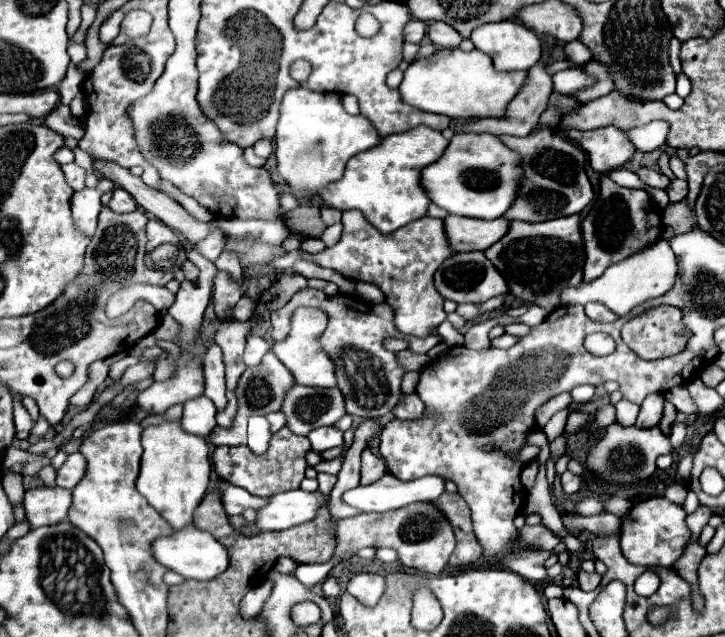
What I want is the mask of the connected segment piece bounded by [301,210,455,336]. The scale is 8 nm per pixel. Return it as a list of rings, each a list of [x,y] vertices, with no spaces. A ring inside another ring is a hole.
[[[359,210],[342,212],[341,222],[343,230],[335,246],[329,246],[317,254],[301,252],[301,258],[323,268],[333,268],[351,280],[377,284],[395,312],[395,328],[399,332],[409,336],[433,334],[433,330],[447,316],[443,310],[443,296],[433,286],[433,274],[443,260],[455,254],[447,240],[443,220],[425,216],[391,234],[381,234]]]

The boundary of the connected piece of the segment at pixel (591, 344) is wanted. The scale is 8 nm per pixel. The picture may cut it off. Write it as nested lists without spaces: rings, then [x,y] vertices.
[[[594,333],[585,338],[584,346],[595,356],[605,356],[615,350],[616,343],[613,338],[607,334]]]

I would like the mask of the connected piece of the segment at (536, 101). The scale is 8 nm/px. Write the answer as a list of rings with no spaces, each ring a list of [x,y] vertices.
[[[545,40],[545,46],[543,46],[543,56],[541,60],[529,70],[529,84],[525,84],[525,88],[521,90],[521,96],[517,96],[517,100],[513,100],[513,104],[509,106],[509,112],[507,112],[507,118],[505,120],[497,120],[497,118],[477,118],[477,120],[469,120],[461,126],[461,132],[473,132],[473,134],[483,134],[483,132],[489,132],[489,134],[495,134],[495,136],[503,136],[503,134],[509,134],[509,136],[527,136],[539,116],[545,112],[547,108],[547,98],[553,90],[553,80],[551,80],[551,74],[547,72],[547,60],[551,56],[551,44]]]

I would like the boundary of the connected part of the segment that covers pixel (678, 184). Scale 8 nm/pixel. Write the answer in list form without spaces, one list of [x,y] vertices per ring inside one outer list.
[[[675,178],[671,180],[666,192],[671,203],[679,202],[683,200],[688,193],[688,183],[685,180]]]

